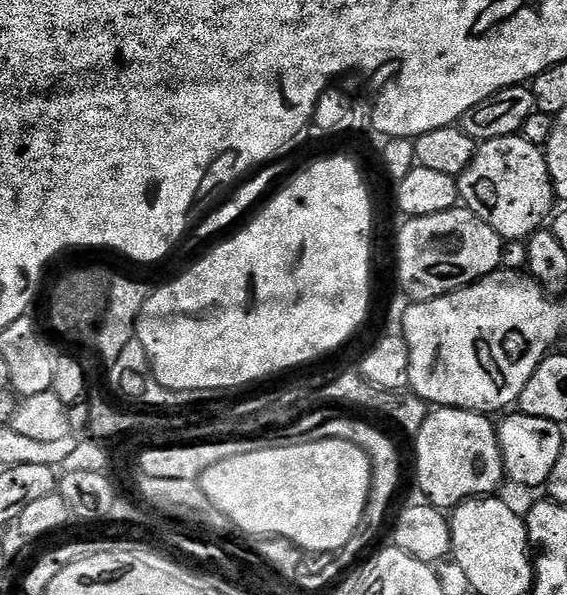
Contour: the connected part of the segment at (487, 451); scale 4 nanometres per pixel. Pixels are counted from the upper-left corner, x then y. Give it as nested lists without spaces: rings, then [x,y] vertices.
[[[437,407],[429,414],[429,418],[423,423],[423,427],[415,435],[417,441],[417,485],[421,488],[421,493],[426,502],[432,505],[434,509],[442,511],[452,511],[465,501],[471,501],[475,497],[488,497],[498,492],[501,481],[506,480],[505,468],[503,467],[503,459],[501,458],[501,448],[497,442],[497,425],[494,424],[486,414],[474,413],[472,409],[447,409],[444,407]]]

